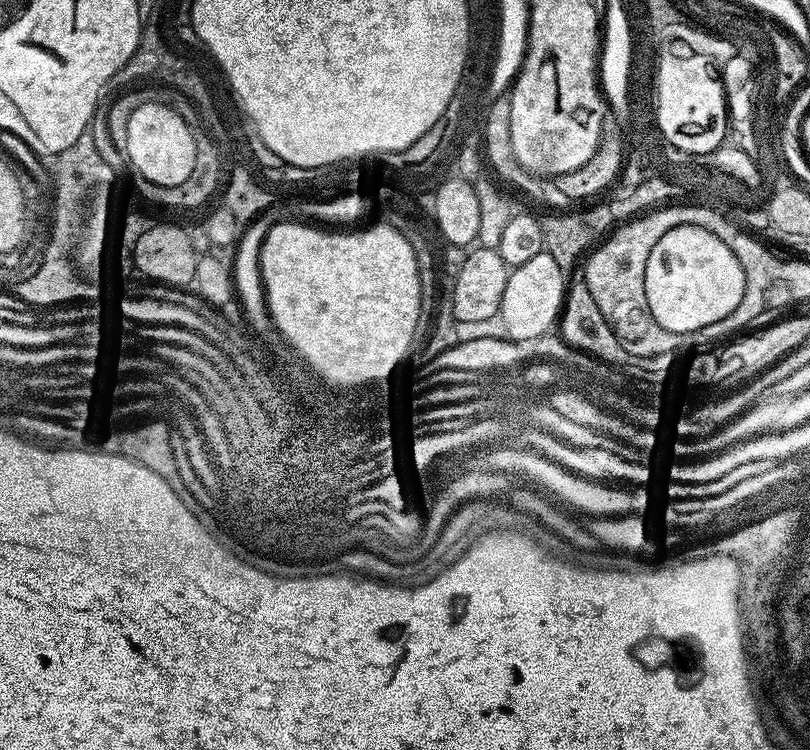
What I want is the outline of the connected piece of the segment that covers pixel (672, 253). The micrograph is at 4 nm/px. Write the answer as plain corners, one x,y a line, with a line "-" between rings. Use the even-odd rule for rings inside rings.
696,228
666,233
668,236
660,240
660,248
648,260
648,300
652,300
652,312
668,328
700,328
700,324
733,311
742,302
744,271
730,246
722,238
712,240
708,232
696,232

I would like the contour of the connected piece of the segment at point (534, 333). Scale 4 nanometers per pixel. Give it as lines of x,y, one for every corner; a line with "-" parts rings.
546,251
534,254
530,262
515,265
508,273
506,294
502,294
499,323
504,323
503,335
509,340
525,340
549,335
564,306
566,274

